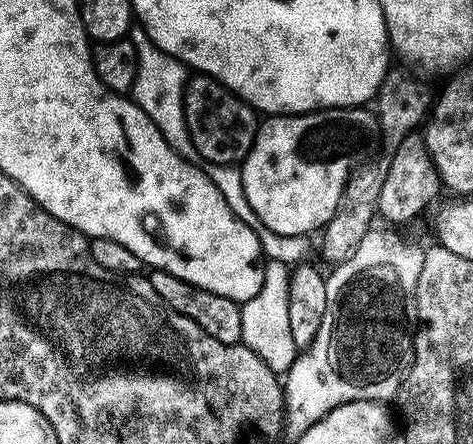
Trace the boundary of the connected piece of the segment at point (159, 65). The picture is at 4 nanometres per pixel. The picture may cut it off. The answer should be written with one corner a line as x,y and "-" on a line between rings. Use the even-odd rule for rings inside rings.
141,27
131,28
128,34
138,52
138,66
132,88
132,99
156,123
160,135
173,147
175,153
183,155
191,152
190,134
186,132
186,120
184,119
184,107
182,106
182,87
188,76
187,66
177,61
172,55
168,55
156,43
145,29

